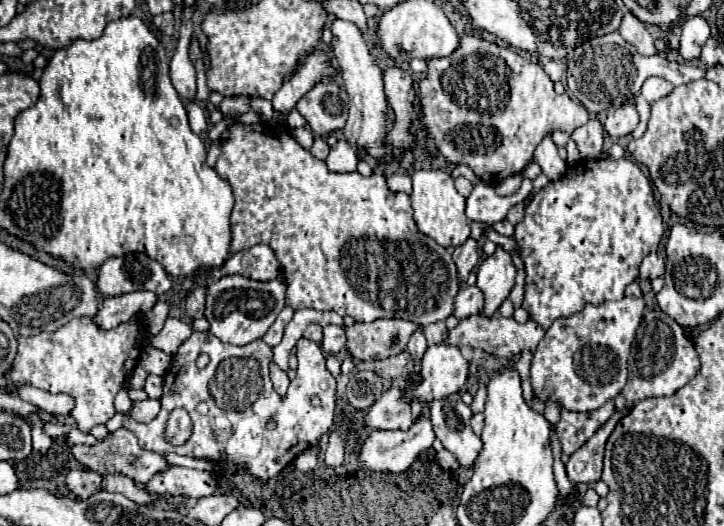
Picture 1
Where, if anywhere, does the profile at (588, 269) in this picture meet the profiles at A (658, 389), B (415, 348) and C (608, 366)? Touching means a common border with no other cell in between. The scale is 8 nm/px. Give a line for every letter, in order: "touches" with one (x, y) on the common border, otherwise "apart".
A: apart
B: apart
C: touches (583, 309)

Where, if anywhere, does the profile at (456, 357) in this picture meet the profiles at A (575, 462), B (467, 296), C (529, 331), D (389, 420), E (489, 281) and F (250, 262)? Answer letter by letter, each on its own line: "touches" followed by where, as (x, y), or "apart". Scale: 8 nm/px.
A: apart
B: apart
C: touches (453, 345)
D: touches (401, 396)
E: apart
F: apart

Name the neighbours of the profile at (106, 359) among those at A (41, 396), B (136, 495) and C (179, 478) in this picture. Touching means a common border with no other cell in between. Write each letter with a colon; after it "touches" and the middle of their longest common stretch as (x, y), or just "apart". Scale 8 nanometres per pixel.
A: touches (52, 392)
B: apart
C: apart

